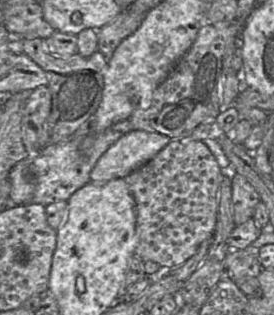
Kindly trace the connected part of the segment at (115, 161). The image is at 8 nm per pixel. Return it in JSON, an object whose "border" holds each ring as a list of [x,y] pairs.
{"border":[[[143,130],[124,134],[98,159],[90,172],[90,182],[124,178],[152,160],[171,141],[166,135]]]}

